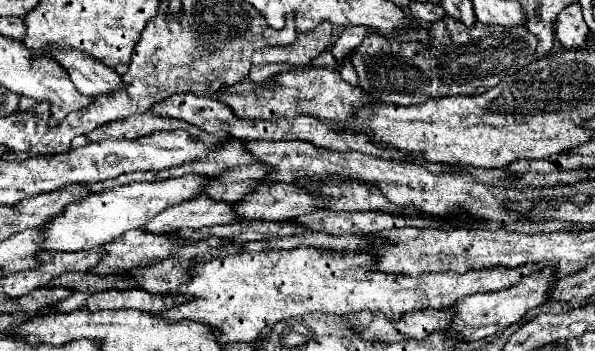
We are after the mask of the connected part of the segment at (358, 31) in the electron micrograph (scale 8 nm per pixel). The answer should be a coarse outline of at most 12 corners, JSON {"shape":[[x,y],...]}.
{"shape":[[346,27],[332,47],[342,63],[346,53],[358,47],[368,27]]}

